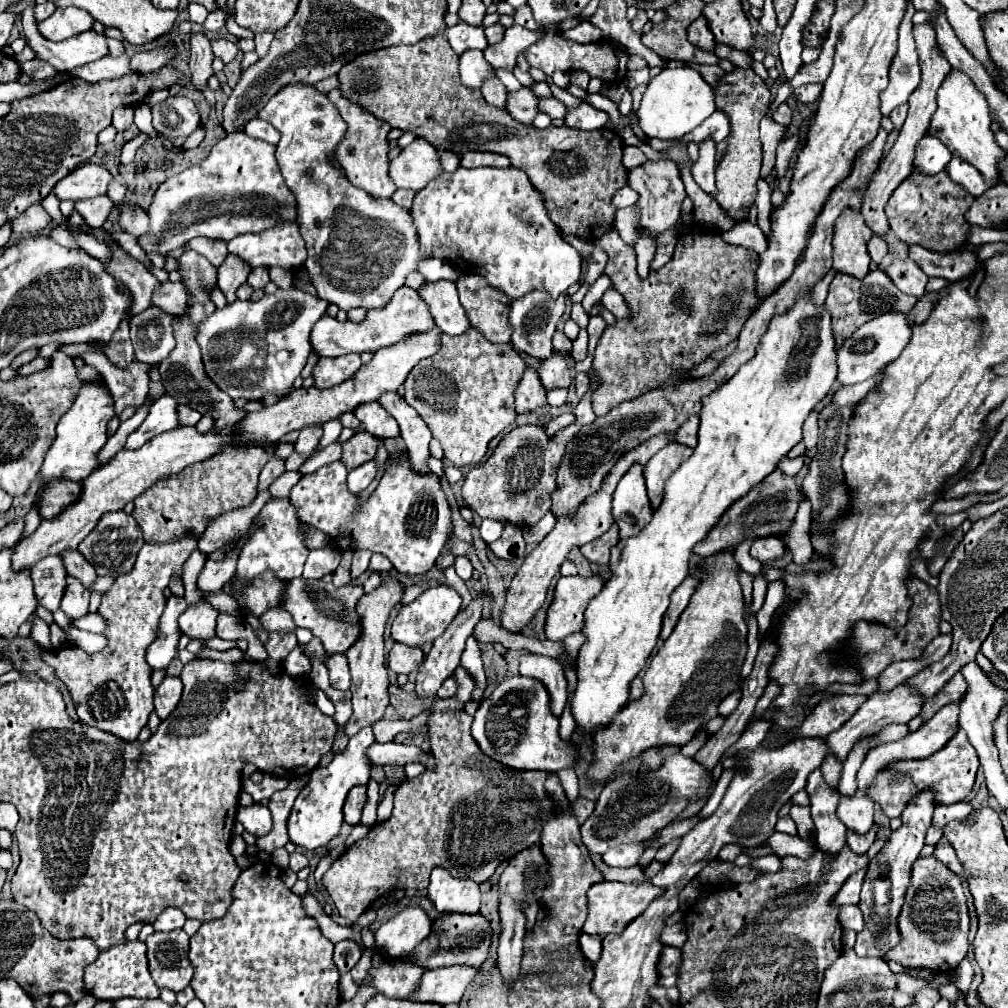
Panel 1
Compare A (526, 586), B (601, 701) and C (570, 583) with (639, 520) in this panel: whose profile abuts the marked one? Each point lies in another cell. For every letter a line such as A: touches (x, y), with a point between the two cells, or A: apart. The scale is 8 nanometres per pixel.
A: touches (616, 486)
B: touches (632, 536)
C: apart

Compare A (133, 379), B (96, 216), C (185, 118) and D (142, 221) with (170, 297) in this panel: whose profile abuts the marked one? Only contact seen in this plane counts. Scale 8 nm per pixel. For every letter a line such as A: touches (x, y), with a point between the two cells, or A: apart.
A: apart
B: apart
C: apart
D: apart

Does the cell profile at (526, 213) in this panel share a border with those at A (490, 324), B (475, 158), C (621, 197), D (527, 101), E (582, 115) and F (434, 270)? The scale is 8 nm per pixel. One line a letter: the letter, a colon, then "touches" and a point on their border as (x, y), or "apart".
A: touches (489, 283)
B: touches (484, 166)
C: apart
D: apart
E: apart
F: touches (443, 260)

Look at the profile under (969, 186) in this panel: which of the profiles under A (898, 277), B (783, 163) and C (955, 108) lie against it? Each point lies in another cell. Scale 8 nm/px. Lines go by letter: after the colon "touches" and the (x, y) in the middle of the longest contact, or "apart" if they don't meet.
A: apart
B: apart
C: touches (974, 167)

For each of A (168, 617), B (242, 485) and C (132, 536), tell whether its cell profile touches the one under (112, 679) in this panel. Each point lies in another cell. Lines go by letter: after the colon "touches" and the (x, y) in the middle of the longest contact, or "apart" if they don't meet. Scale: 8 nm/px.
A: touches (154, 637)
B: touches (172, 541)
C: touches (133, 565)

